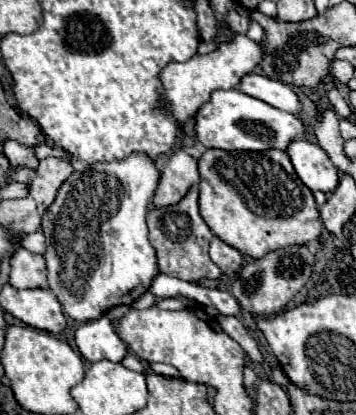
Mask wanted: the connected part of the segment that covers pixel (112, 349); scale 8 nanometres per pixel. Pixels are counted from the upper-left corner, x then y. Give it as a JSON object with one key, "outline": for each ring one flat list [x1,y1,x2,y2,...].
{"outline":[[115,306,111,314,101,316,97,320,85,322,75,332,75,344,81,356,89,362,109,360,109,362,121,362,127,354,125,342,117,336,111,320,123,316,127,306]]}

